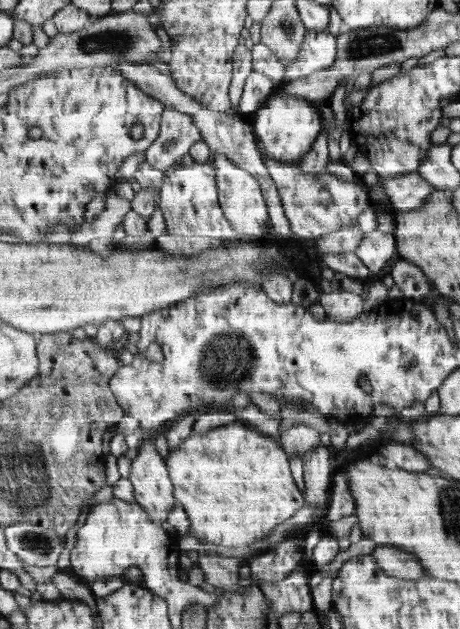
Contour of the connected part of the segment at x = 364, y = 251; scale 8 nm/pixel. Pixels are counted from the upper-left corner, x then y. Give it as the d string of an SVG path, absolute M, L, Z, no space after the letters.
M378 229L364 233L362 245L356 249L356 254L373 274L382 273L392 263L396 253L398 246L395 234Z

